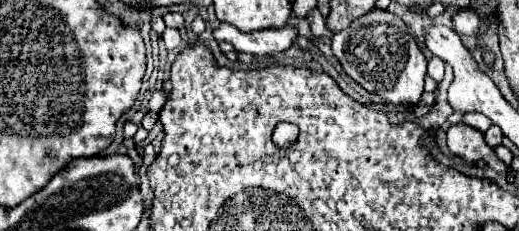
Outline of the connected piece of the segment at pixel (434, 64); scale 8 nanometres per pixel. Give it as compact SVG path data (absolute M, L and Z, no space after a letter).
M431 56L427 72L429 72L429 76L431 76L435 82L441 82L441 80L443 80L443 60L437 58L437 56Z

